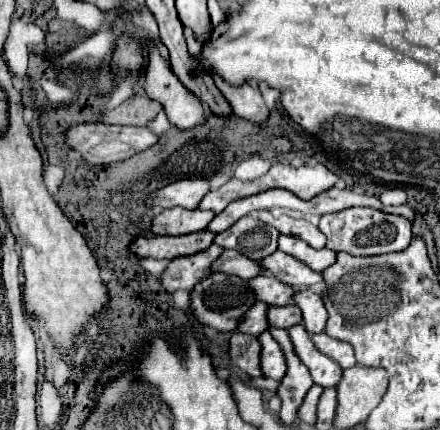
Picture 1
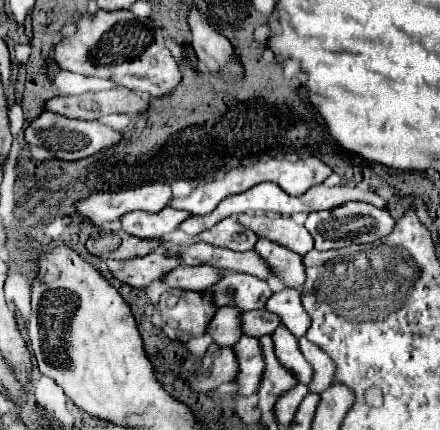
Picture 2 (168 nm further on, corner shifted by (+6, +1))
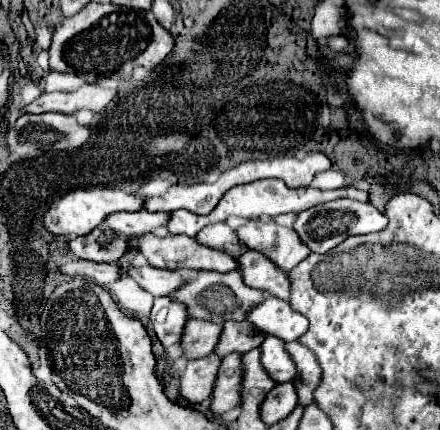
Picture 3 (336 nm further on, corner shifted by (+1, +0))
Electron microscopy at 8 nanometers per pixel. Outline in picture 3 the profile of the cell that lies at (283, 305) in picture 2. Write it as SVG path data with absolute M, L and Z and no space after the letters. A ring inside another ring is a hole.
M273 296L265 298L259 306L255 306L247 314L247 320L261 334L277 336L283 342L297 340L301 334L307 332L307 326L309 326L305 316L297 316L297 312L289 308L289 302L273 300Z

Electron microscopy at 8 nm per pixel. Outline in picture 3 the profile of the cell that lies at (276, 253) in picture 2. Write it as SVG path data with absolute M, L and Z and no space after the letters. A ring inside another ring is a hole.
M245 252L237 258L243 282L249 288L257 288L279 300L289 300L289 278L281 268L273 268L271 260L265 260L259 252Z

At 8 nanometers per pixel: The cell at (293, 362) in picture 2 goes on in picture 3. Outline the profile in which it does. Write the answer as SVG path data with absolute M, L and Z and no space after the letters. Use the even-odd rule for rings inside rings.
M265 336L261 348L261 364L265 372L275 380L275 382L291 382L293 376L297 374L293 370L293 362L289 360L289 354L283 348L283 340L277 340L275 336Z

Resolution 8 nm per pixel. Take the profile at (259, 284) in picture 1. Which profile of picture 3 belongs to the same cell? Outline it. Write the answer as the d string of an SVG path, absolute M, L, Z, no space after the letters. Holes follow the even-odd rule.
M199 270L199 274L191 280L185 280L183 286L171 292L171 298L175 302L181 302L187 306L189 318L197 320L209 320L209 322L227 322L227 320L243 320L245 314L255 308L257 304L263 302L265 294L257 292L253 288L245 288L241 284L241 276L237 276L237 270L231 272L209 272L209 270Z

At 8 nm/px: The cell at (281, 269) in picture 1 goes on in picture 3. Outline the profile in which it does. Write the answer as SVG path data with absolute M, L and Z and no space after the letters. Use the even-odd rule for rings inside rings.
M145 234L141 236L137 250L155 268L167 268L167 270L195 268L195 270L217 270L217 272L237 270L235 258L229 258L223 252L205 248L189 236L159 238L155 234Z

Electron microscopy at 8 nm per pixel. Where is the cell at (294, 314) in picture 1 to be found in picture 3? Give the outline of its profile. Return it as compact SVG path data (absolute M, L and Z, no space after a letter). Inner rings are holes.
M247 320L243 322L225 322L223 324L223 332L221 338L217 342L217 348L213 350L219 358L231 354L231 352L239 352L245 354L253 348L257 348L261 344L265 336L261 336L261 332L257 332L253 328L253 324L249 324Z

